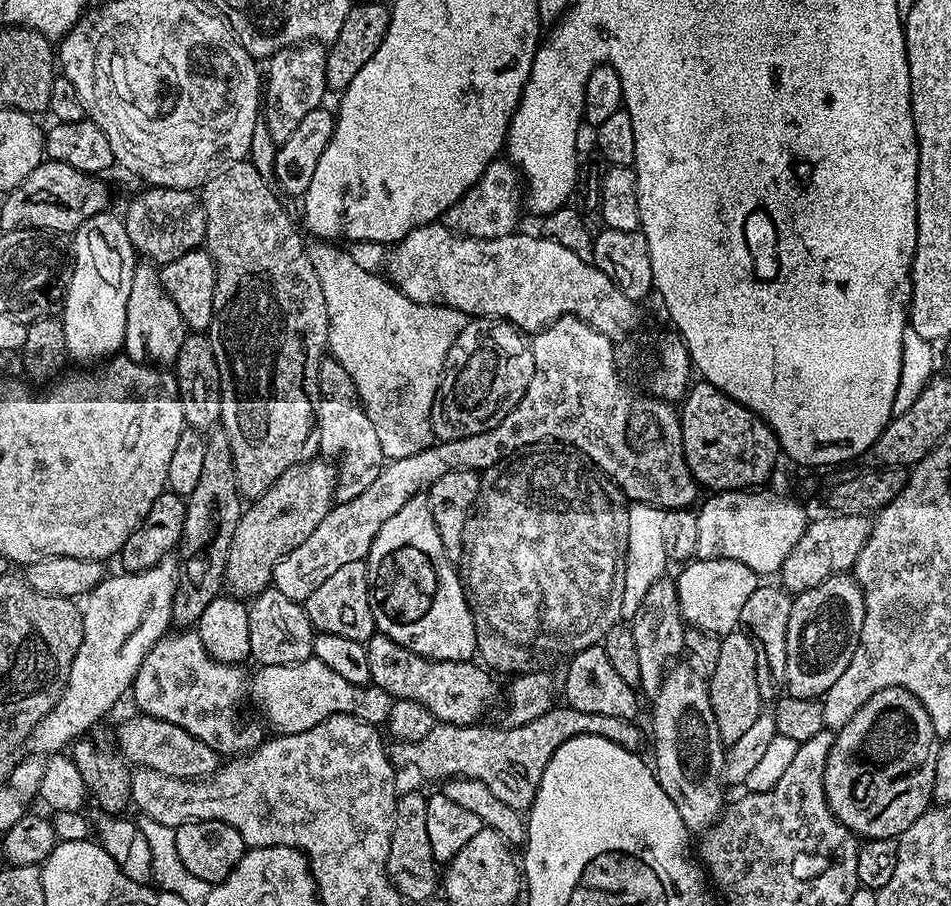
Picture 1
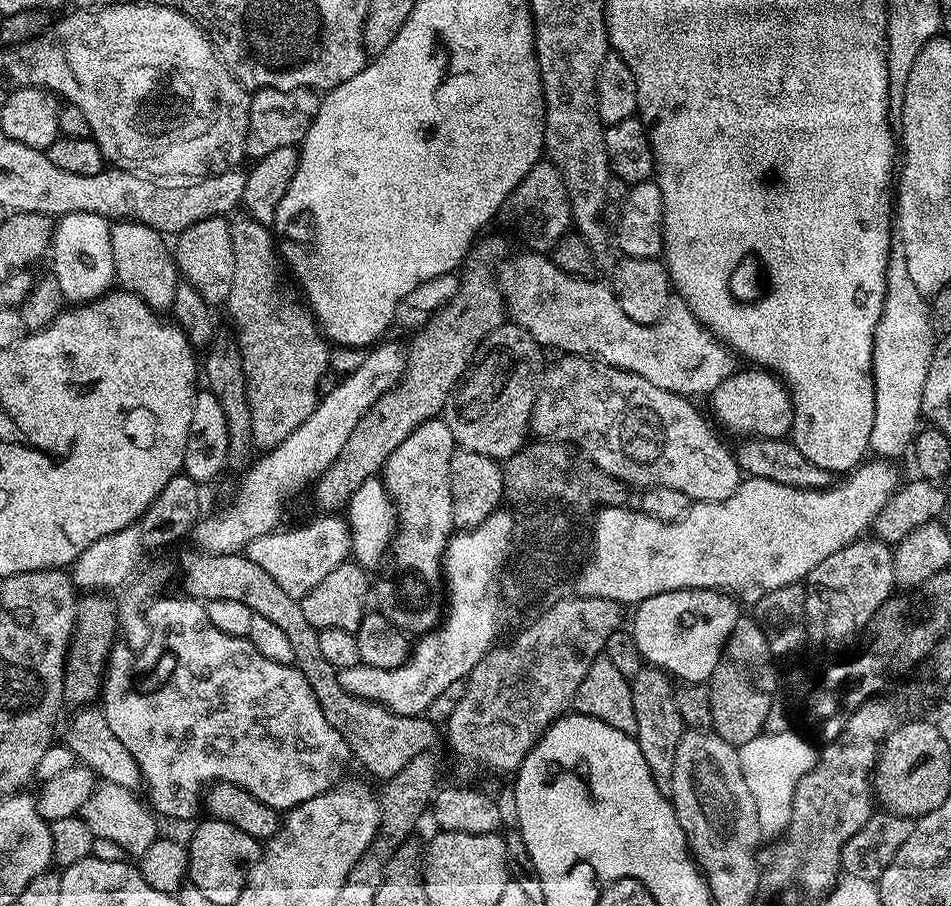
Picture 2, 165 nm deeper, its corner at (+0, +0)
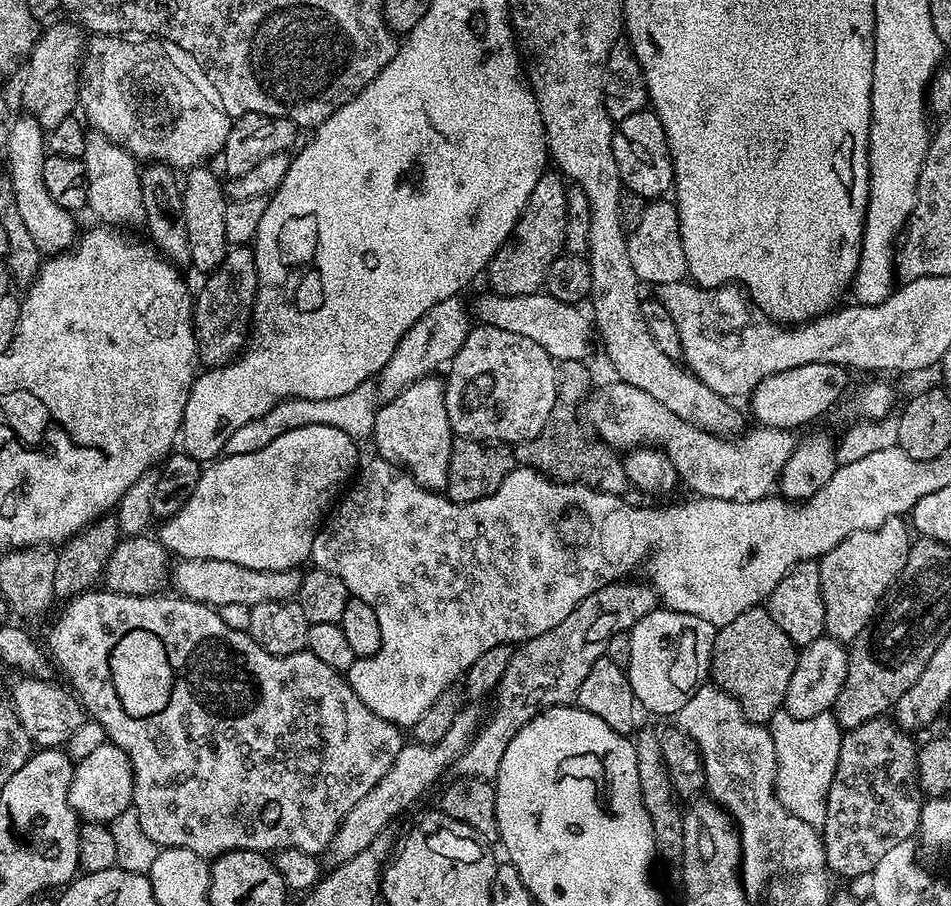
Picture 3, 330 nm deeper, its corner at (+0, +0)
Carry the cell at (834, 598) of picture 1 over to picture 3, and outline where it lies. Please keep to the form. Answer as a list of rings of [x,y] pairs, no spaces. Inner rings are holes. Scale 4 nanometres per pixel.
[[[895,516],[874,530],[862,530],[842,538],[834,550],[820,557],[822,574],[822,602],[826,606],[824,631],[841,644],[851,645],[866,630],[876,615],[889,588],[895,584],[906,566],[910,547],[910,528],[901,517]]]

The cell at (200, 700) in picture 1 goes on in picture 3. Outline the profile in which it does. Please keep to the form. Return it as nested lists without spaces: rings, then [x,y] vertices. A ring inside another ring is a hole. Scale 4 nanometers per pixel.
[[[93,590],[73,596],[63,605],[64,613],[53,622],[46,643],[47,651],[54,657],[55,667],[64,671],[65,678],[69,680],[67,683],[76,699],[83,704],[85,713],[100,723],[107,739],[130,758],[134,774],[132,808],[138,814],[138,822],[142,822],[143,832],[161,849],[181,847],[205,858],[234,851],[275,854],[283,848],[302,850],[315,857],[319,857],[320,852],[327,853],[346,814],[350,814],[350,810],[354,810],[354,806],[358,806],[358,802],[362,802],[362,798],[366,798],[366,794],[370,794],[370,790],[374,790],[374,786],[378,786],[380,779],[394,766],[406,743],[405,737],[400,737],[403,736],[401,729],[386,718],[375,716],[366,702],[354,694],[347,679],[330,670],[326,662],[314,658],[314,654],[305,650],[289,656],[275,656],[262,650],[262,646],[258,646],[247,632],[230,630],[215,607],[186,600],[179,594],[164,595],[123,596],[107,590]]]

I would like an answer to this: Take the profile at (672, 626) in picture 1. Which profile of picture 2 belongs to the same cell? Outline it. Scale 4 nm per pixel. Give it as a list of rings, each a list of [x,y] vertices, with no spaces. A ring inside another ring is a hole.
[[[644,666],[638,670],[637,676],[632,678],[630,683],[634,698],[634,718],[638,718],[638,730],[634,735],[642,750],[642,758],[646,758],[646,766],[650,766],[654,782],[664,790],[671,785],[674,754],[678,750],[678,742],[686,731],[682,714],[678,714],[677,685],[668,673],[651,666]]]

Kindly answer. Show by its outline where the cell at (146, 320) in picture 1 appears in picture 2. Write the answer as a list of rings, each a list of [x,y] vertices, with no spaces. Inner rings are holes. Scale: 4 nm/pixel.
[[[117,220],[110,230],[110,246],[114,250],[114,270],[119,287],[133,292],[157,310],[171,309],[178,283],[178,269],[173,249],[163,235],[136,220]]]

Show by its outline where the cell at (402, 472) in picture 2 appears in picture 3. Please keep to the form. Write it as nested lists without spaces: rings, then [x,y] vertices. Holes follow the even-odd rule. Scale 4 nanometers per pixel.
[[[443,379],[416,380],[393,400],[377,407],[372,436],[376,440],[379,459],[389,460],[413,476],[423,488],[444,490],[448,486],[448,467],[454,433],[446,414]]]

